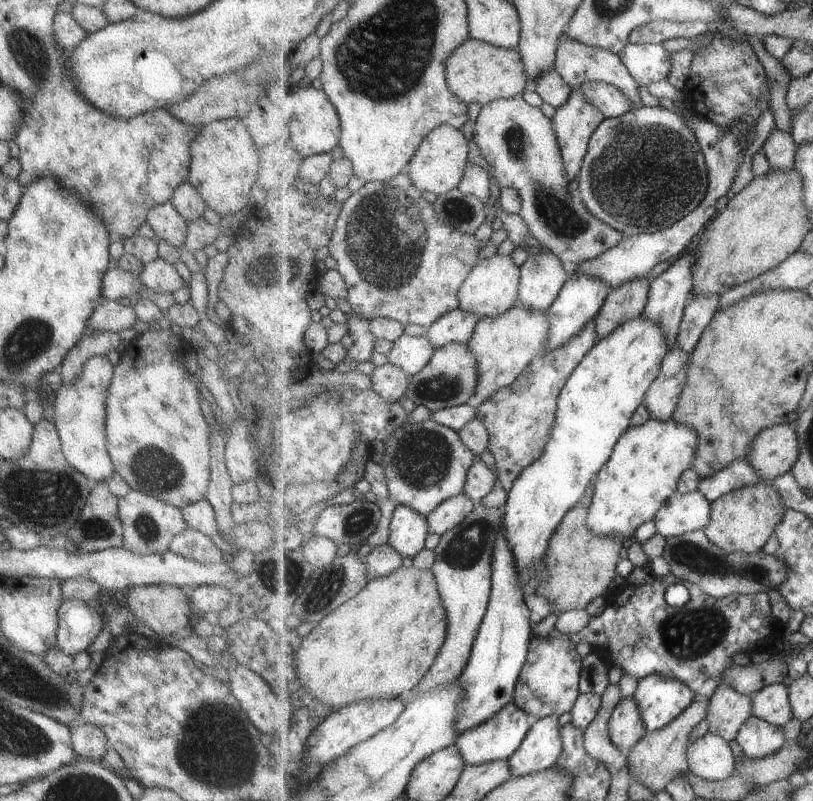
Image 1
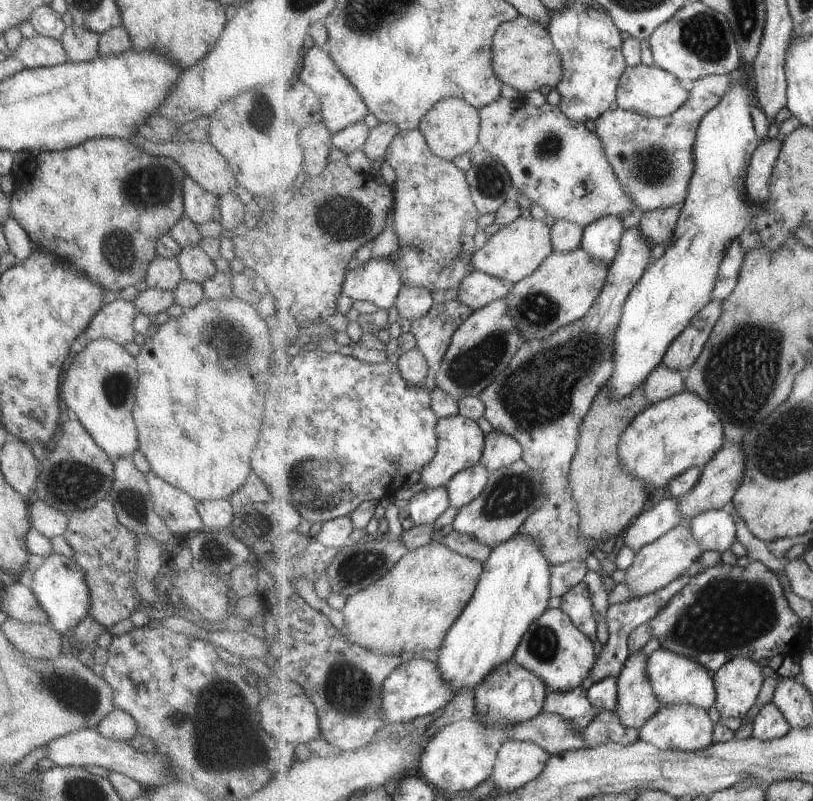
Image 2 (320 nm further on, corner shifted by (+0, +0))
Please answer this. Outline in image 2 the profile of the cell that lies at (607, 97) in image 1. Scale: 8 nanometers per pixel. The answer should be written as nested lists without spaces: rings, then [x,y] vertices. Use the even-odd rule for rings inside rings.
[[[657,63],[638,64],[627,67],[618,88],[618,104],[620,109],[650,115],[651,117],[667,117],[689,100],[691,86],[681,82],[675,74],[661,68]]]

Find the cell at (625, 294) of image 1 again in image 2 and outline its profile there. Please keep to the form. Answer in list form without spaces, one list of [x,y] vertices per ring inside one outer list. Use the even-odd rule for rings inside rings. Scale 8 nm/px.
[[[682,205],[644,212],[639,230],[642,231],[643,238],[651,244],[651,248],[656,245],[666,246],[673,240],[681,212]]]

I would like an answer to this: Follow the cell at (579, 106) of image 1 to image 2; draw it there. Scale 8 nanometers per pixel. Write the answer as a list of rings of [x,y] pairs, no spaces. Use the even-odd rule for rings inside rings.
[[[571,1],[561,10],[550,10],[551,38],[563,57],[564,77],[558,84],[563,114],[577,122],[596,122],[603,114],[620,109],[618,88],[628,64],[622,51],[624,43],[614,18],[587,2]]]

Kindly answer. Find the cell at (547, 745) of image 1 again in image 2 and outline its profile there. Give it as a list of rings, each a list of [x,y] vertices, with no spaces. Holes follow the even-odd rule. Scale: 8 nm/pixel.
[[[583,686],[567,692],[548,690],[543,712],[561,716],[563,720],[571,722],[571,726],[581,733],[601,712],[591,705],[587,692],[588,690]]]

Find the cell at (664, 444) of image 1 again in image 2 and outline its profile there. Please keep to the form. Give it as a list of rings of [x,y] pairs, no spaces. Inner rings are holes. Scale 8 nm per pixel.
[[[684,391],[643,410],[623,432],[619,456],[625,474],[639,478],[639,482],[650,489],[668,488],[687,470],[705,468],[723,449],[726,439],[718,412],[699,394]]]

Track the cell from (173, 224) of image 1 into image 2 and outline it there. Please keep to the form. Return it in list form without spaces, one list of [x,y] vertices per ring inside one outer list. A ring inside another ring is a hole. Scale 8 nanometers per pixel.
[[[192,178],[182,180],[182,211],[195,224],[217,221],[219,218],[218,196],[204,191]]]

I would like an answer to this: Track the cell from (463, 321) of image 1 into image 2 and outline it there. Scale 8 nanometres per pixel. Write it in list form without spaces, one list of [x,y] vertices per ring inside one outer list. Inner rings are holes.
[[[475,270],[472,275],[467,276],[461,282],[461,286],[457,290],[458,298],[475,312],[489,306],[491,302],[506,298],[515,286],[513,282],[505,282],[501,278]]]

